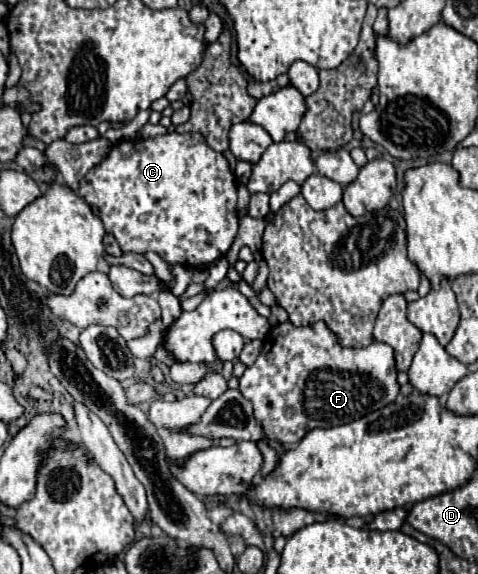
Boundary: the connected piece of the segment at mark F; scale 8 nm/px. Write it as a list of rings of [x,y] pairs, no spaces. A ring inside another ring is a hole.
[[[285,321],[275,325],[263,339],[263,349],[257,361],[247,367],[239,379],[239,391],[253,403],[255,417],[263,429],[267,429],[269,437],[275,437],[283,445],[297,445],[313,429],[345,425],[359,419],[359,415],[393,403],[399,393],[395,353],[381,341],[373,341],[369,347],[361,349],[343,347],[339,337],[327,327],[325,321],[317,321],[305,327],[295,327],[291,321]]]

